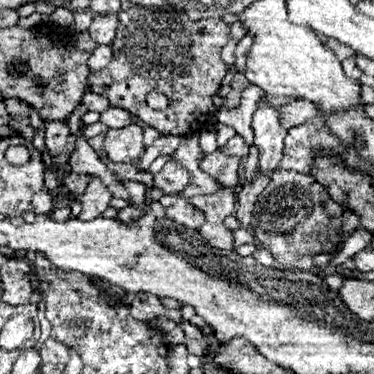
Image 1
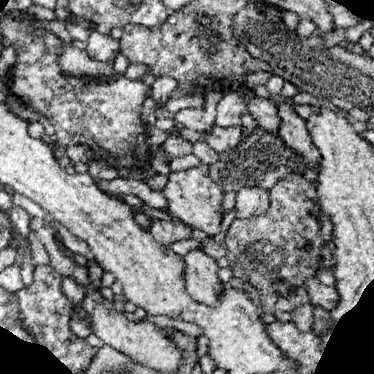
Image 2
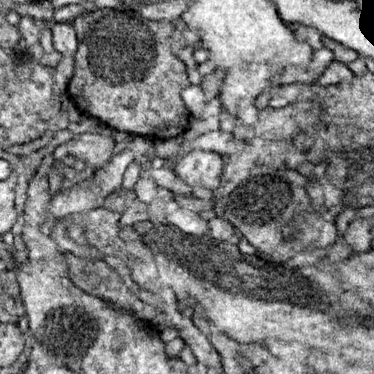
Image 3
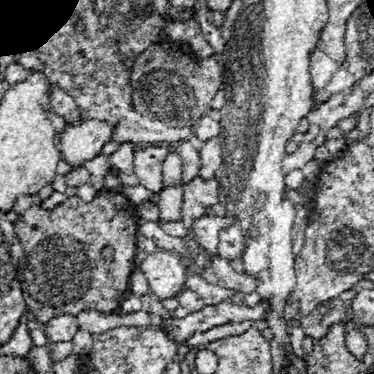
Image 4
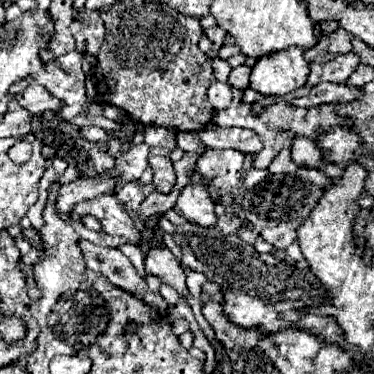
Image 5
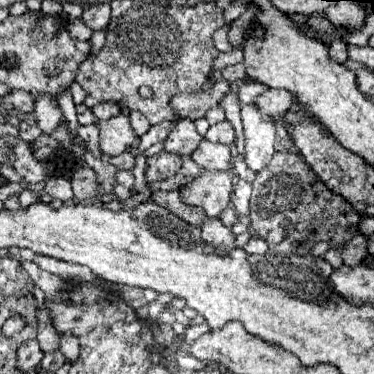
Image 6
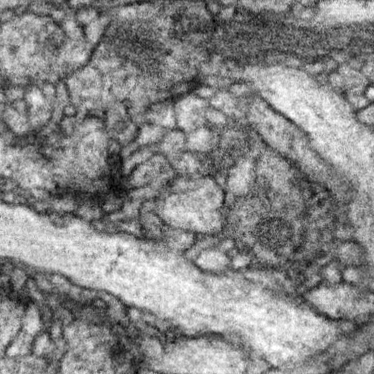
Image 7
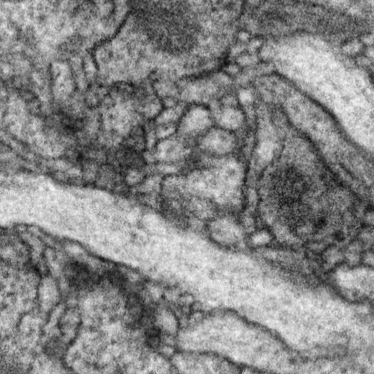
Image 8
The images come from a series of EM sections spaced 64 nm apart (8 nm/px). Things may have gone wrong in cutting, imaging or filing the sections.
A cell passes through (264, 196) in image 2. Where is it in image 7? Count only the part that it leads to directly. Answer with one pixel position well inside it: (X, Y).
(241, 180)

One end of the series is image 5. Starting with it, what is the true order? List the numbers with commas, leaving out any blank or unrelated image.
5, 3, 4, 1, 6, 8, 7, 2

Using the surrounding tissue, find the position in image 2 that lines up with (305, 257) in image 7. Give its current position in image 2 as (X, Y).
(287, 290)

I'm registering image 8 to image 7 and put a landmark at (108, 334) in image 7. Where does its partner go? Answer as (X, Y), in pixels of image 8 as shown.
(124, 307)

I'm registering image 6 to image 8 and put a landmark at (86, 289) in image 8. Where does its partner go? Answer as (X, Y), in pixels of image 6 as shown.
(83, 309)

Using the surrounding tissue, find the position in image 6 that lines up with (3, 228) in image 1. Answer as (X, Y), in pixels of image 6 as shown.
(0, 224)

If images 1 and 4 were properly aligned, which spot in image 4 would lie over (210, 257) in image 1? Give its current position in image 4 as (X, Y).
(237, 150)

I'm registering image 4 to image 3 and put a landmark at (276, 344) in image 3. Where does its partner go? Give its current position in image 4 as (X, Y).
(305, 46)

